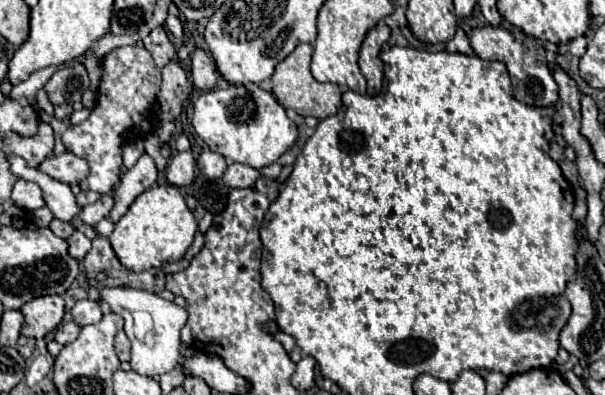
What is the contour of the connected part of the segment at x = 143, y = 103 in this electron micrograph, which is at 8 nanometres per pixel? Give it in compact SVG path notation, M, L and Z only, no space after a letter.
M119 47L109 51L103 59L103 77L99 83L99 99L89 119L71 125L63 133L65 147L87 159L91 173L81 181L83 191L97 191L101 195L109 193L121 179L121 145L127 137L143 137L153 129L153 123L147 119L147 111L155 103L155 93L161 83L161 69L155 65L151 53L145 47Z

